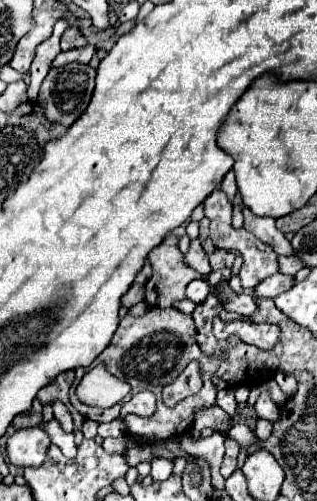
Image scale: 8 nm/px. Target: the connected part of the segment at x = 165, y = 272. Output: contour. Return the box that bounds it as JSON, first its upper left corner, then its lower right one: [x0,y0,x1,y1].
[145,235,201,307]

